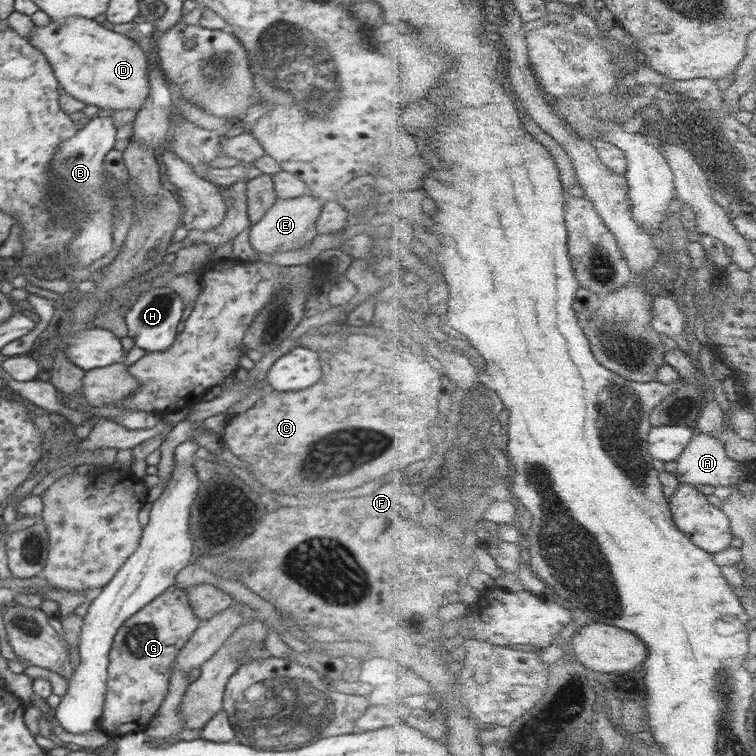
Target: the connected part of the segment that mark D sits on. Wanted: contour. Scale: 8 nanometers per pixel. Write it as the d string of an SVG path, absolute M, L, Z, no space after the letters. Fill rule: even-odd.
M84 17L66 19L65 23L52 21L46 26L34 27L26 39L47 58L60 89L75 100L80 100L85 105L94 105L100 108L102 113L124 109L134 110L137 113L146 104L150 94L147 57L136 40L133 41L127 35L113 31L109 25L104 26L94 19Z

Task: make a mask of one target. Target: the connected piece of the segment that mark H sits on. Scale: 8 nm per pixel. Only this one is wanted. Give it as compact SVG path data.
M154 287L144 294L141 294L134 304L127 310L125 314L125 323L127 324L127 334L134 339L135 345L149 352L165 351L175 339L178 332L178 323L182 320L182 312L185 306L180 295L178 295L170 287Z

